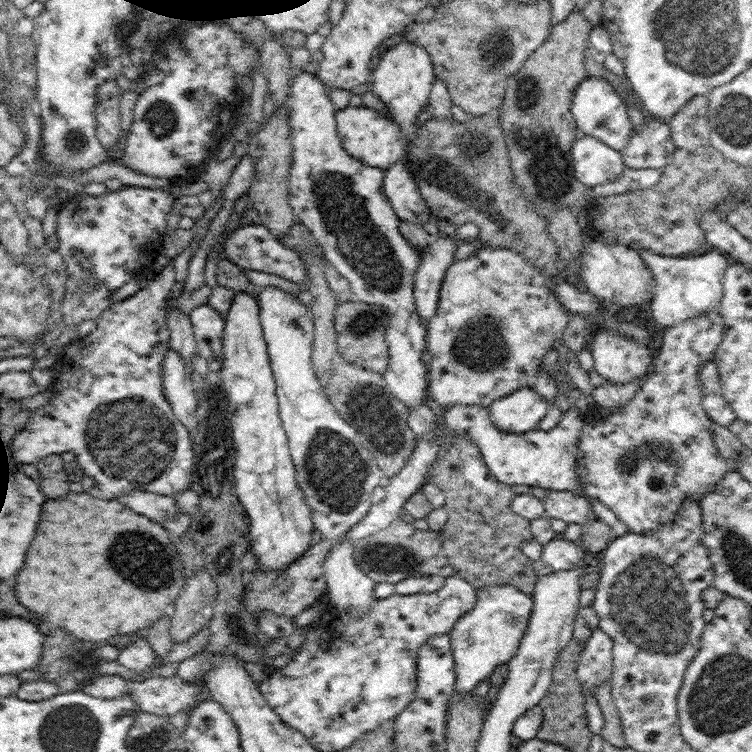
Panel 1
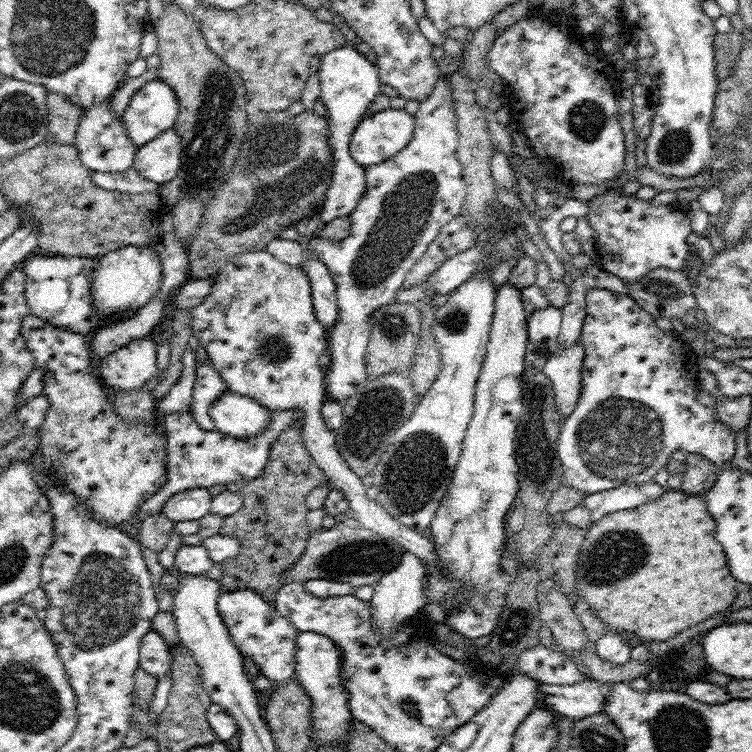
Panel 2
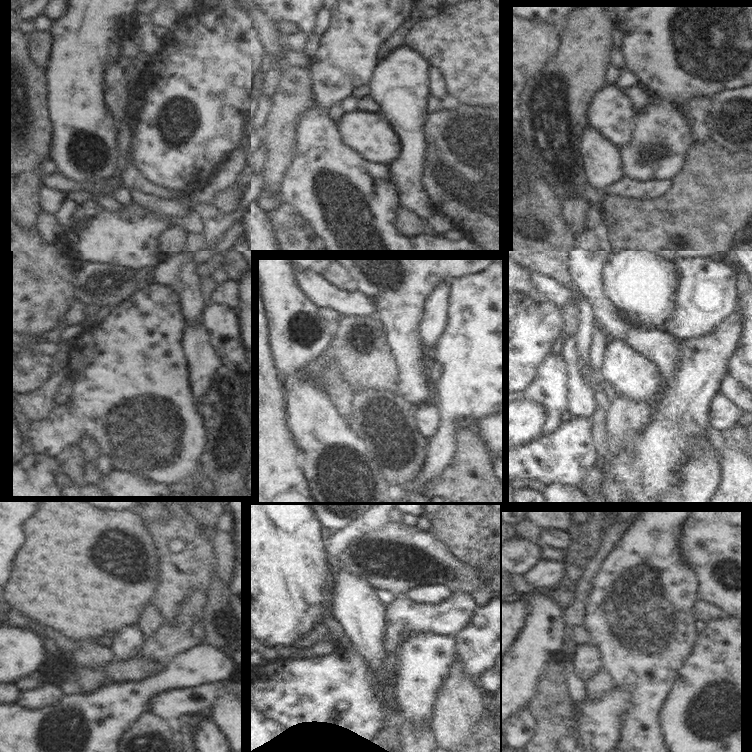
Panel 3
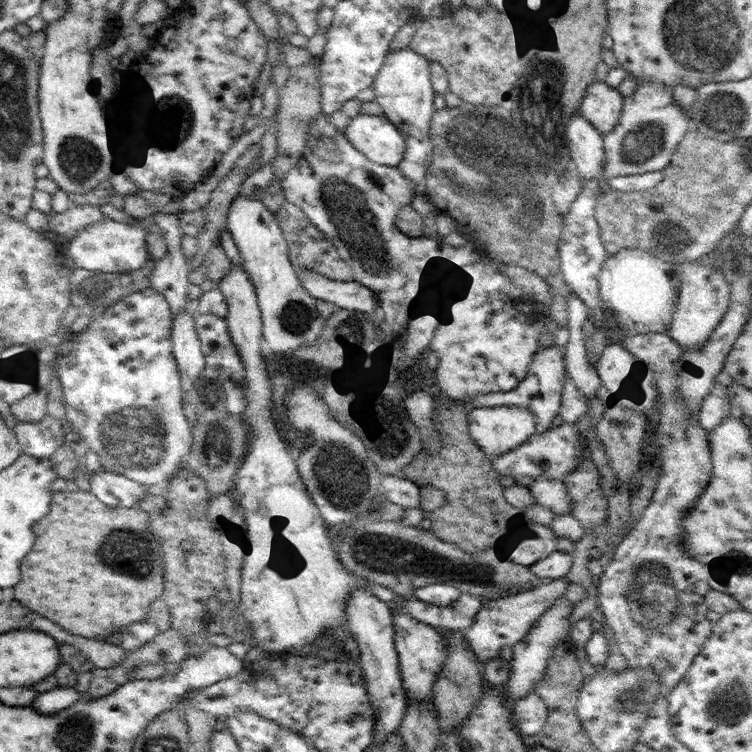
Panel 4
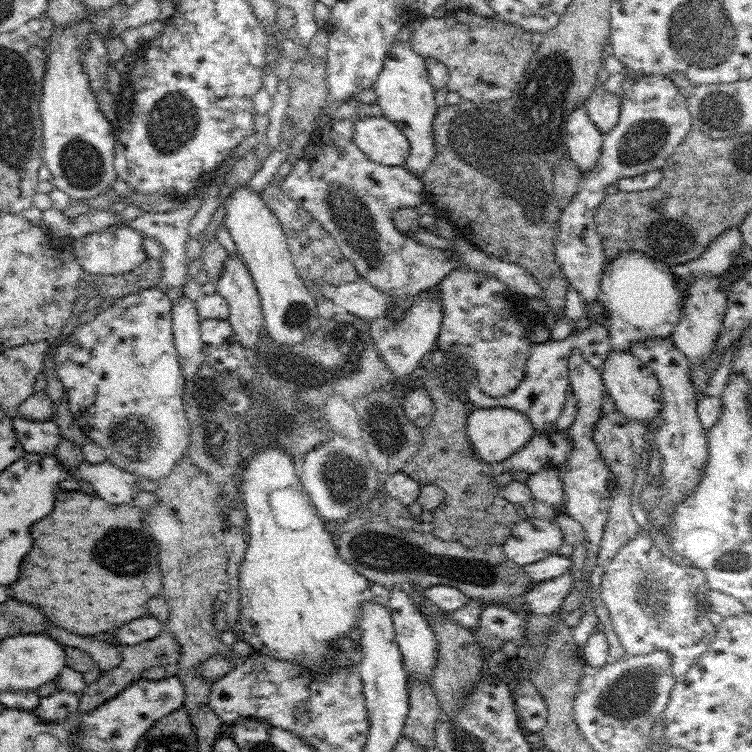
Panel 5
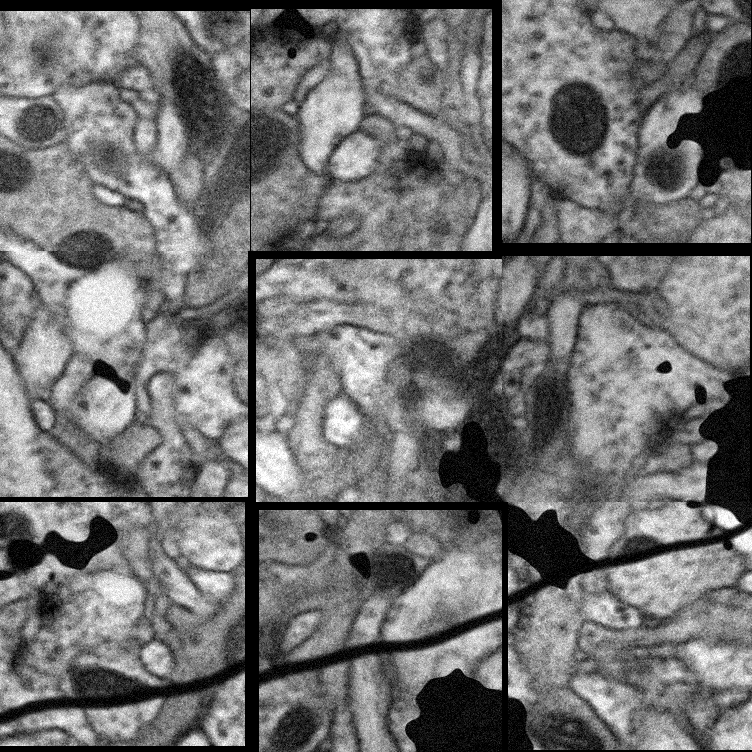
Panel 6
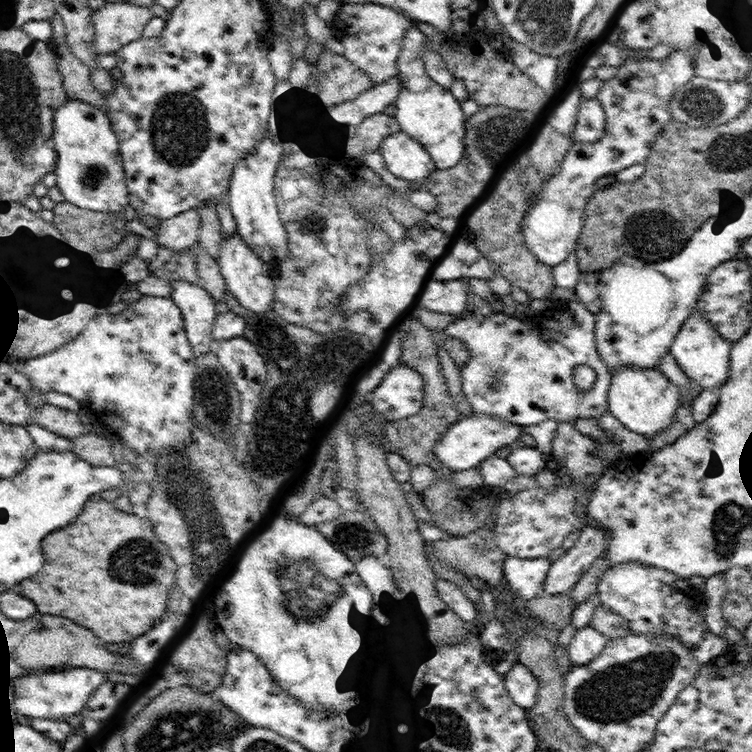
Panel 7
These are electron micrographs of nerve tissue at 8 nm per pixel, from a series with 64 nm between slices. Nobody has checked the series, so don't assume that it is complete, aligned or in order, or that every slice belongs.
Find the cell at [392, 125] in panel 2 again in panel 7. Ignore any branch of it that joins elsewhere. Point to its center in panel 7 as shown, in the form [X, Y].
[404, 157]

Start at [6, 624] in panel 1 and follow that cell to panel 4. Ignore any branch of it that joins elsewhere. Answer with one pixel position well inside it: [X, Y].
[19, 658]

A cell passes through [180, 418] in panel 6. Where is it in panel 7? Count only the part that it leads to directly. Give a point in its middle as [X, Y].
[521, 370]

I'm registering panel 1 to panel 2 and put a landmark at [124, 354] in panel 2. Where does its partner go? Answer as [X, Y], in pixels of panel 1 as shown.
[627, 354]

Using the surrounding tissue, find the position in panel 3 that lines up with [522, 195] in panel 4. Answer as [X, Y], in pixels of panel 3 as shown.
[533, 201]

